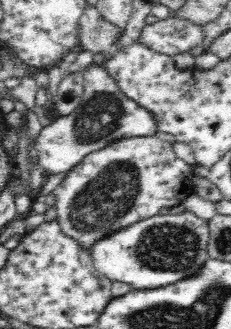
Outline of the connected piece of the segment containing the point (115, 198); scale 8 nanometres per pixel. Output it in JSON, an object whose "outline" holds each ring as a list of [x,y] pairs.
{"outline":[[[156,136],[132,137],[132,139],[116,141],[104,146],[104,149],[89,153],[57,185],[53,191],[58,213],[57,220],[68,237],[72,237],[84,249],[89,250],[94,241],[126,225],[154,217],[164,207],[171,208],[182,203],[188,195],[192,194],[194,176],[192,166],[176,155],[174,146],[161,141]]]}

